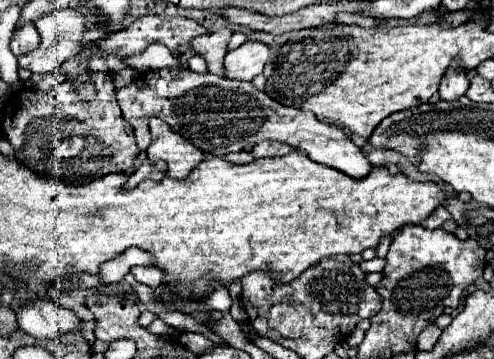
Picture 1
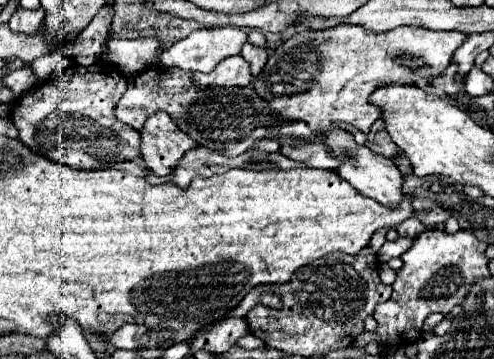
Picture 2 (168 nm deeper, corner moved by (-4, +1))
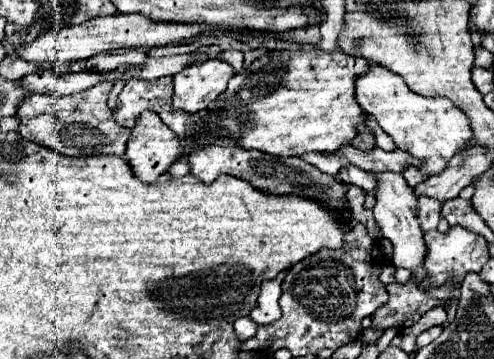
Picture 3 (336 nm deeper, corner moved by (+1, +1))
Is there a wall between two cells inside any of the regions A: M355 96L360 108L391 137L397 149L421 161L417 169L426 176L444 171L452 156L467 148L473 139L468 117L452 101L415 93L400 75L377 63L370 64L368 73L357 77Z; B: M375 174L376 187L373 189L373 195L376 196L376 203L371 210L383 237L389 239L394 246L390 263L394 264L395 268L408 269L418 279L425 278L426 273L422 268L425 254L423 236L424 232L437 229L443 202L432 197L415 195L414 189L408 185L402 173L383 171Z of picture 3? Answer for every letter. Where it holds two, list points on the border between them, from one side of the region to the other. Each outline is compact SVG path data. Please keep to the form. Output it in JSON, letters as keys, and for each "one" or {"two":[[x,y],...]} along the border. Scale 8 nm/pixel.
{"A":"one","B":{"two":[[417,196],[416,220],[423,232]]}}

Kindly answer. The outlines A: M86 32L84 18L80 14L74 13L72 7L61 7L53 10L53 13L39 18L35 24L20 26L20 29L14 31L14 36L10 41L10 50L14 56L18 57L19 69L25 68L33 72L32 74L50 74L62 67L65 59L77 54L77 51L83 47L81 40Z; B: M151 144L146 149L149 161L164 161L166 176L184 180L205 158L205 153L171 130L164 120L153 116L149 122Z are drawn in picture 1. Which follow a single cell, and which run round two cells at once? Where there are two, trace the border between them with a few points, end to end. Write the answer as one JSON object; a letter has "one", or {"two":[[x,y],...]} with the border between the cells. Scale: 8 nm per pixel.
{"A":{"two":[[35,24],[40,40],[39,45],[18,57]]},"B":"one"}

